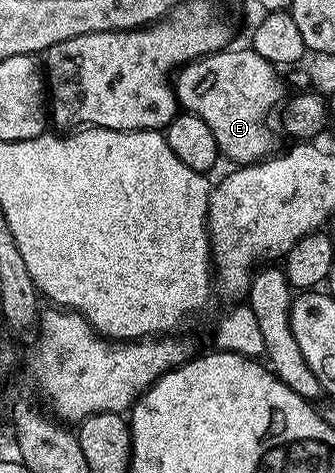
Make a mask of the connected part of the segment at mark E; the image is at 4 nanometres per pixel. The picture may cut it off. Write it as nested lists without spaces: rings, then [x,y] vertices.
[[[251,47],[233,48],[182,65],[175,74],[177,103],[184,112],[199,115],[211,127],[222,158],[230,157],[238,166],[252,165],[274,152],[273,133],[265,120],[273,108],[274,112],[282,104],[285,85],[277,74],[278,66],[263,59],[263,55]]]

